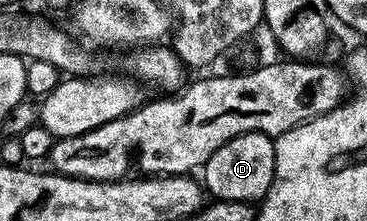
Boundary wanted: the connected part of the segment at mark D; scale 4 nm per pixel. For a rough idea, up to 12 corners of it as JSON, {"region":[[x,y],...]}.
{"region":[[244,134],[205,161],[214,199],[260,203],[273,183],[274,139]]}

